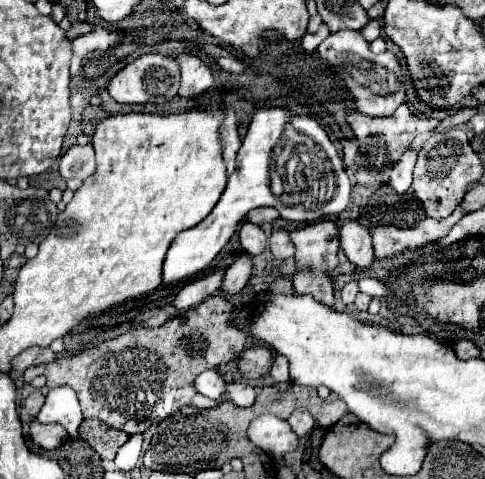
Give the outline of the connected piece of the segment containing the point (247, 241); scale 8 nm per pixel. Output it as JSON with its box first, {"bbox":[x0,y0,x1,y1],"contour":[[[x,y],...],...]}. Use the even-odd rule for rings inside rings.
{"bbox":[239,222,267,256],"contour":[[[245,222],[241,226],[241,230],[239,230],[239,242],[241,242],[243,250],[247,254],[251,254],[251,256],[259,256],[267,248],[267,236],[265,236],[265,232],[259,226],[249,224],[249,222]]]}

